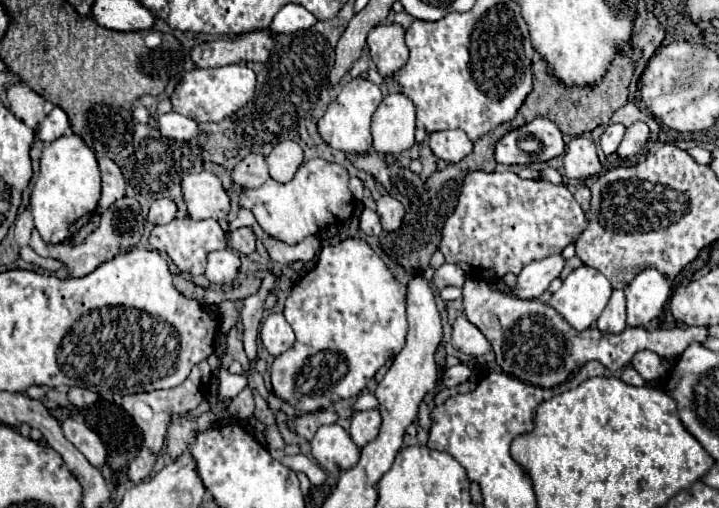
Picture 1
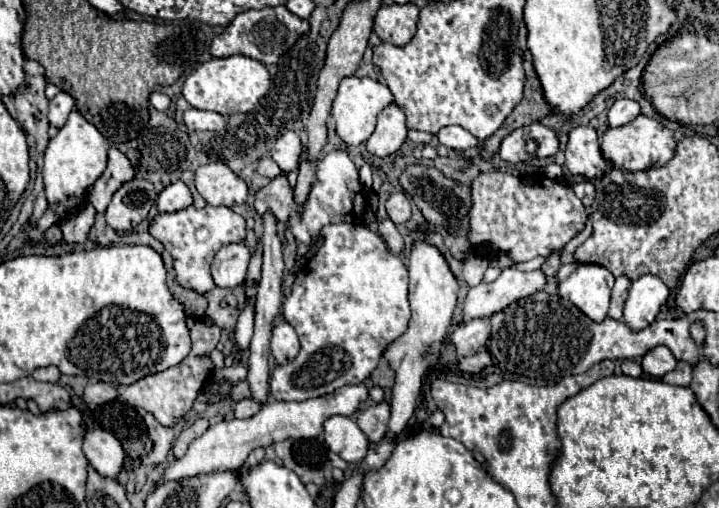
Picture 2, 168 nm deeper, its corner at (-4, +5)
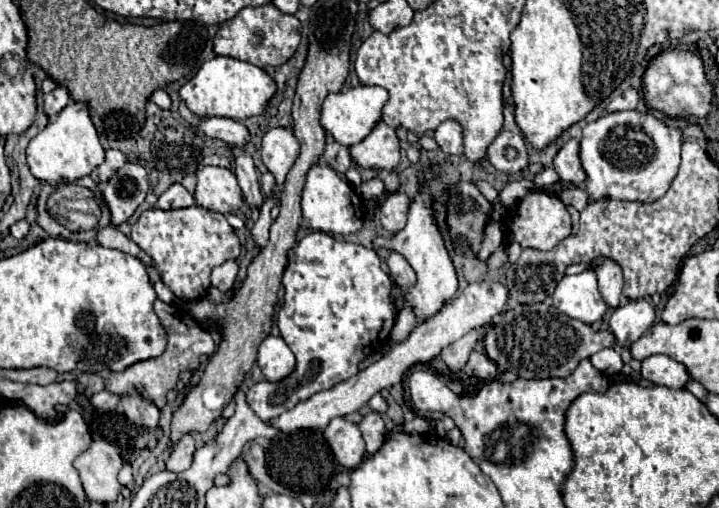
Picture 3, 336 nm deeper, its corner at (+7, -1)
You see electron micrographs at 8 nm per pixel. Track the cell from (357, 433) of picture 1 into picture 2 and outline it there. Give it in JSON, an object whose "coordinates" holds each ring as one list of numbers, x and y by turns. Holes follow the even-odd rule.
{"coordinates":[[381,402,381,404,369,406,367,410,363,410,357,418,357,424,371,442,379,442,387,432,389,416,391,416,389,414,389,404]]}

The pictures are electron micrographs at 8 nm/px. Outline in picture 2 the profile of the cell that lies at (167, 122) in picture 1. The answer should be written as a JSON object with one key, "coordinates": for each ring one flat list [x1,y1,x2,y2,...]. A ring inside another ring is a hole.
{"coordinates":[[191,108,185,112,183,116,185,120,185,126,193,132,193,130,213,130,213,132,219,132,227,126,227,118,217,114,217,112,211,112,211,110,197,110,197,108]]}

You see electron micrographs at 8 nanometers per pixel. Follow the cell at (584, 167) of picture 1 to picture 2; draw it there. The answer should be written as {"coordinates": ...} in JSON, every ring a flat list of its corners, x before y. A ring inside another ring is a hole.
{"coordinates":[[579,126,569,132,565,166,571,174,579,174,585,178,601,178,609,168,599,148,599,136,591,126]]}

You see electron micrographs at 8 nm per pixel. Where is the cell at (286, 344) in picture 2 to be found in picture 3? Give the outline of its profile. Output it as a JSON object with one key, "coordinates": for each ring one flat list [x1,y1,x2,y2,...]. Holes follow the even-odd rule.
{"coordinates":[[266,336,258,346,258,366,266,380,282,380,294,368,294,354,282,336]]}

